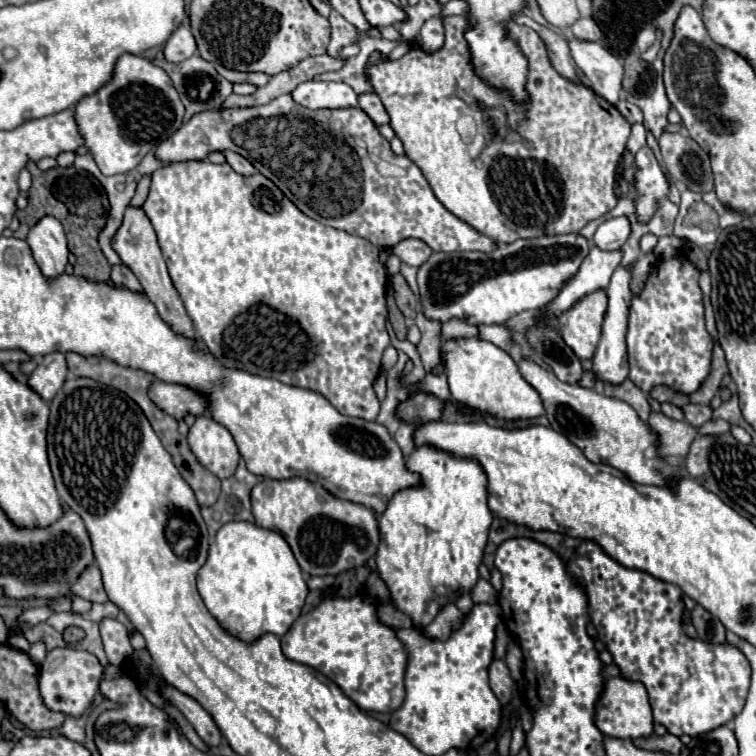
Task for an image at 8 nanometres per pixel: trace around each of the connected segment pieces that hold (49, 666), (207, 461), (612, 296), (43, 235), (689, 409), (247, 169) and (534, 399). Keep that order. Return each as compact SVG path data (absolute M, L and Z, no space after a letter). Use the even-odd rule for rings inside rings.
M70 645L56 647L46 655L46 661L42 663L40 693L48 709L62 711L66 715L82 715L94 701L100 677L102 677L102 665L92 653Z
M208 415L196 417L188 431L188 445L200 465L204 465L218 479L232 477L238 467L240 453L230 431Z
M618 265L616 271L610 277L610 283L606 287L606 295L608 295L608 307L606 307L606 315L604 315L604 325L602 325L602 339L598 343L596 355L592 359L594 363L594 373L608 383L622 383L628 377L628 353L626 353L626 331L628 331L628 309L630 309L630 267Z
M42 217L26 237L32 255L46 277L58 277L68 263L66 235L56 217Z
M688 403L688 405L682 407L682 411L686 415L686 421L690 425L694 425L694 427L700 427L706 421L712 419L712 409L708 405L692 405L692 403Z
M224 151L224 157L226 157L226 163L240 175L252 175L254 173L254 167L248 159L240 157L238 153L232 153L232 151Z
M478 337L446 341L442 343L442 357L446 361L452 397L458 403L476 409L478 413L506 421L534 419L544 415L544 405L538 391L522 377L522 373L518 371L518 363L500 347L488 341L480 341Z

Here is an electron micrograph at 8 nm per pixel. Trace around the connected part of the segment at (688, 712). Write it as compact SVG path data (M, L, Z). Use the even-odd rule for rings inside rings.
M582 541L570 561L578 573L570 573L578 577L588 595L588 607L592 623L598 631L598 637L606 643L612 653L616 665L622 669L624 677L634 677L648 689L650 705L654 711L654 721L662 723L674 735L702 735L708 733L740 713L744 707L748 687L750 687L750 665L740 649L724 643L724 645L704 645L700 641L692 641L682 633L680 615L684 611L682 589L672 583L664 583L650 573L628 569L608 557L602 547L594 541Z

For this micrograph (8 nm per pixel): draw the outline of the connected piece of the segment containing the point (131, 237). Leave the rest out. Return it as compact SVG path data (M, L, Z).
M128 207L126 209L124 221L122 221L120 229L116 231L116 237L112 239L112 247L118 253L118 257L122 259L122 263L138 277L138 281L142 283L144 293L156 305L156 309L162 315L162 319L166 323L170 323L176 333L196 339L192 321L186 315L186 309L182 305L182 299L180 299L178 291L174 289L172 281L170 281L170 275L166 271L166 263L162 259L162 253L160 253L160 247L158 247L158 241L156 241L156 233L152 229L152 223L150 223L150 219L146 217L146 213L142 209L136 209L136 207Z

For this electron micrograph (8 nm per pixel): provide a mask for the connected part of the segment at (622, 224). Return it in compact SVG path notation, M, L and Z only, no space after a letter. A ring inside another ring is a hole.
M616 217L616 219L608 219L604 221L594 235L594 243L598 249L604 251L616 251L624 245L624 241L630 235L630 223L626 217Z

